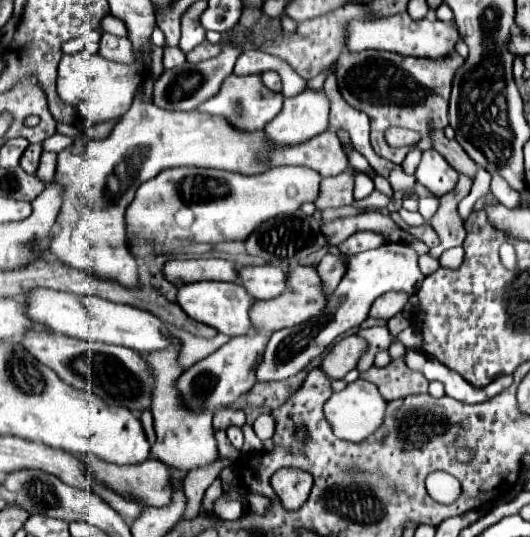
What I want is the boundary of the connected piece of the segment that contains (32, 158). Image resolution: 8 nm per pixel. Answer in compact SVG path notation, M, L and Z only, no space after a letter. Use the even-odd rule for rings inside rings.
M30 144L30 146L26 148L26 152L22 154L22 160L20 160L22 170L28 172L28 174L34 174L36 168L38 168L38 164L40 164L40 154L42 154L42 152L44 152L44 150L42 150L40 144Z

